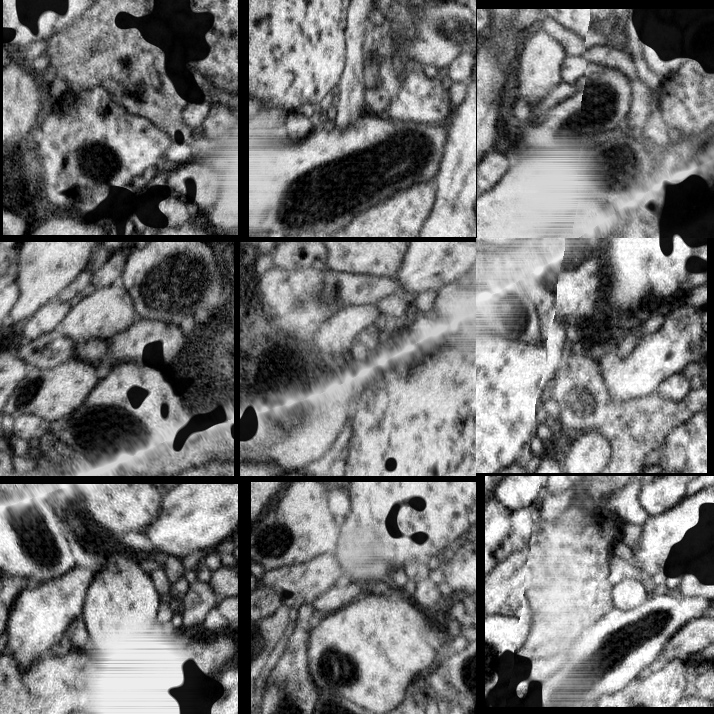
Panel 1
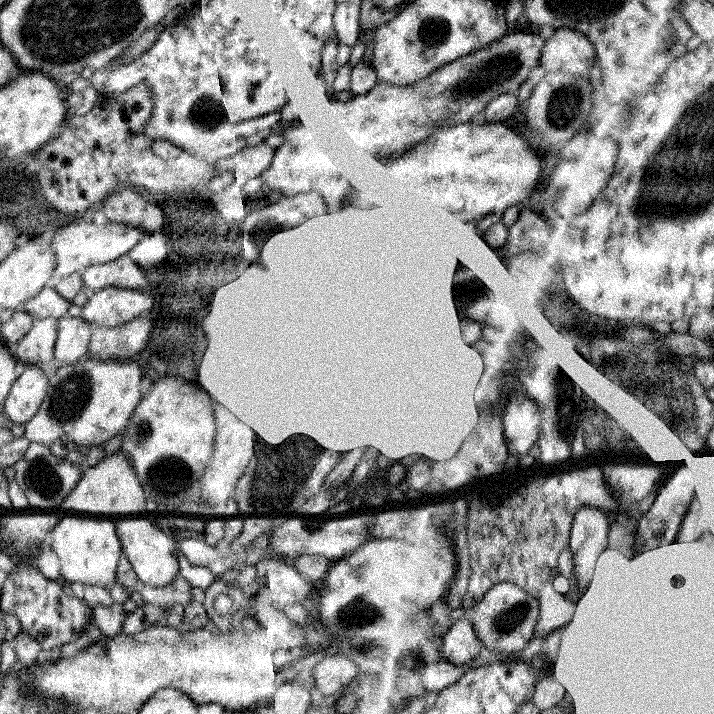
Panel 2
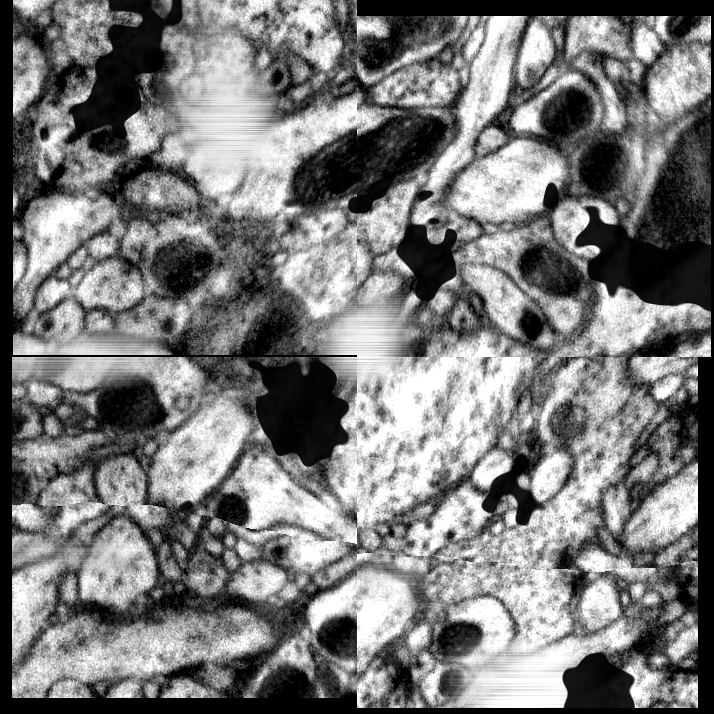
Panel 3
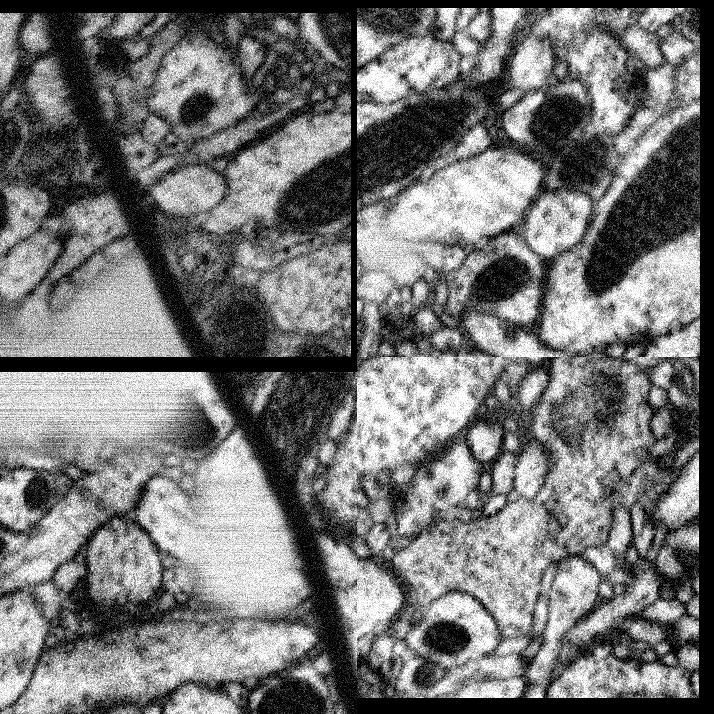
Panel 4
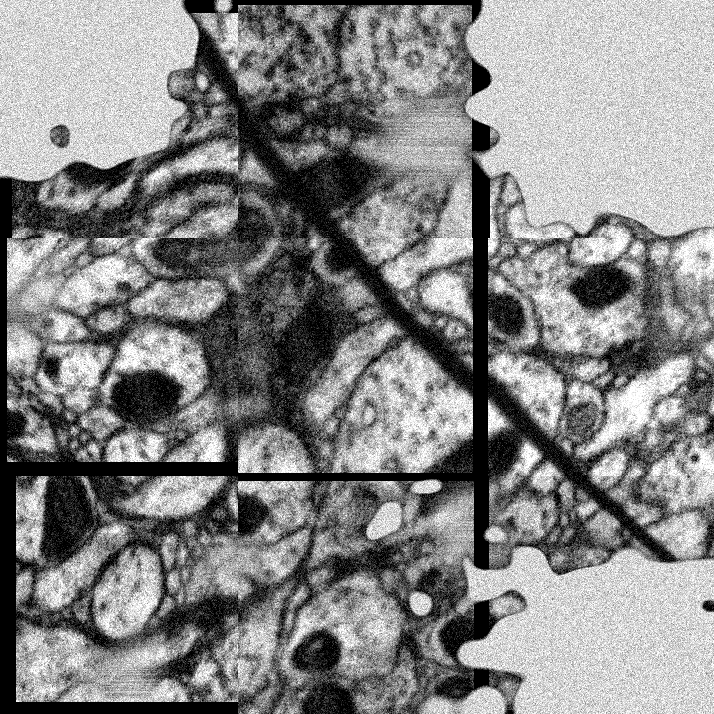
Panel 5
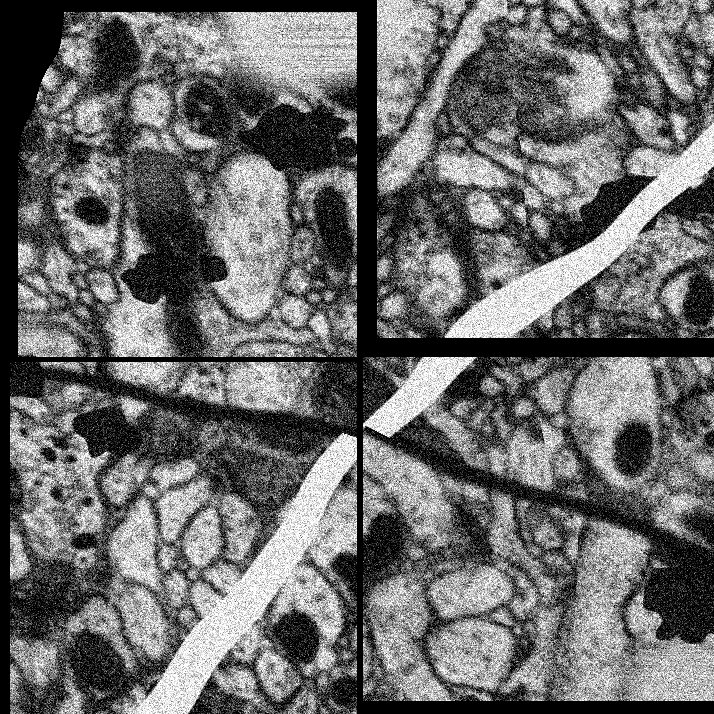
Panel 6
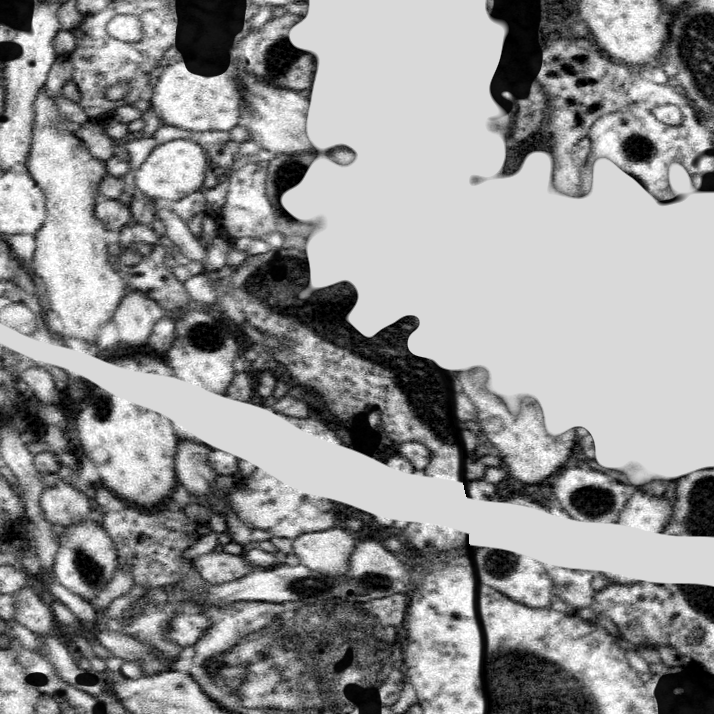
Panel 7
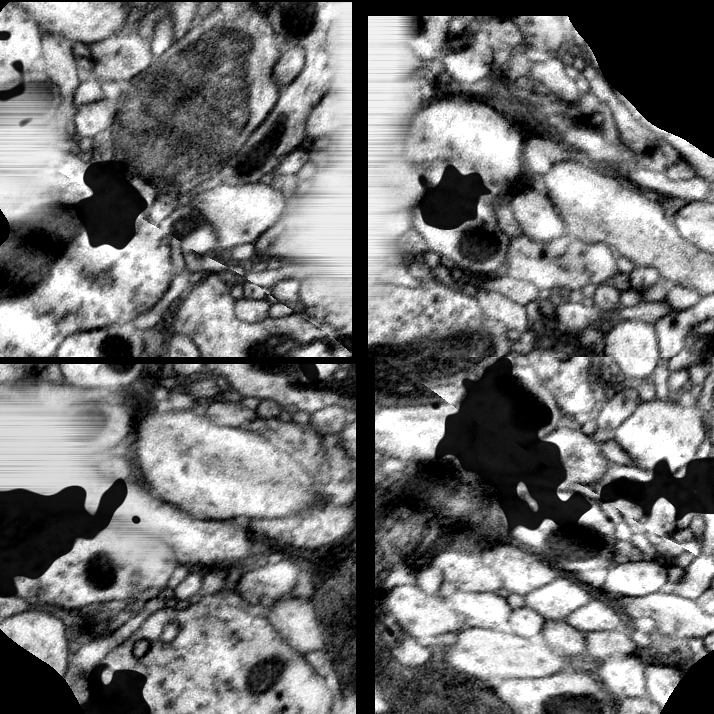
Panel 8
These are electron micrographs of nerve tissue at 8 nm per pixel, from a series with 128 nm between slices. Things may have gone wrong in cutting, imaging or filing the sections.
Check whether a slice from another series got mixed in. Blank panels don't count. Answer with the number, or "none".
none

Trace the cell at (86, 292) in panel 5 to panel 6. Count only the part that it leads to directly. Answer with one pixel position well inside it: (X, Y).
(203, 540)

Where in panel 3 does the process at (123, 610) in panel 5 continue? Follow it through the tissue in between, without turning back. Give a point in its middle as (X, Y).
(123, 564)

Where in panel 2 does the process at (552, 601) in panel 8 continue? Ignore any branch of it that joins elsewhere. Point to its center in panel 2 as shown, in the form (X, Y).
(73, 345)

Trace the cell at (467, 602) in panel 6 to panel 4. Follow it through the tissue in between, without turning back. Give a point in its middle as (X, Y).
(163, 511)

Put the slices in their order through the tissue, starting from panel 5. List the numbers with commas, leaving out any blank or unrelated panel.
5, 1, 3, 4, 6, 2, 7, 8

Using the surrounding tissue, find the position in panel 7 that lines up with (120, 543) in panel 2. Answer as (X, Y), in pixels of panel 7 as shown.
(187, 134)

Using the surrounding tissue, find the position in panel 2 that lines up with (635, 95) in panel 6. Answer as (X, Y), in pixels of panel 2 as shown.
(650, 510)

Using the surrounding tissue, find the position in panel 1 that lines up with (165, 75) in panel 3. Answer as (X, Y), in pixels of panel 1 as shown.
(168, 98)

